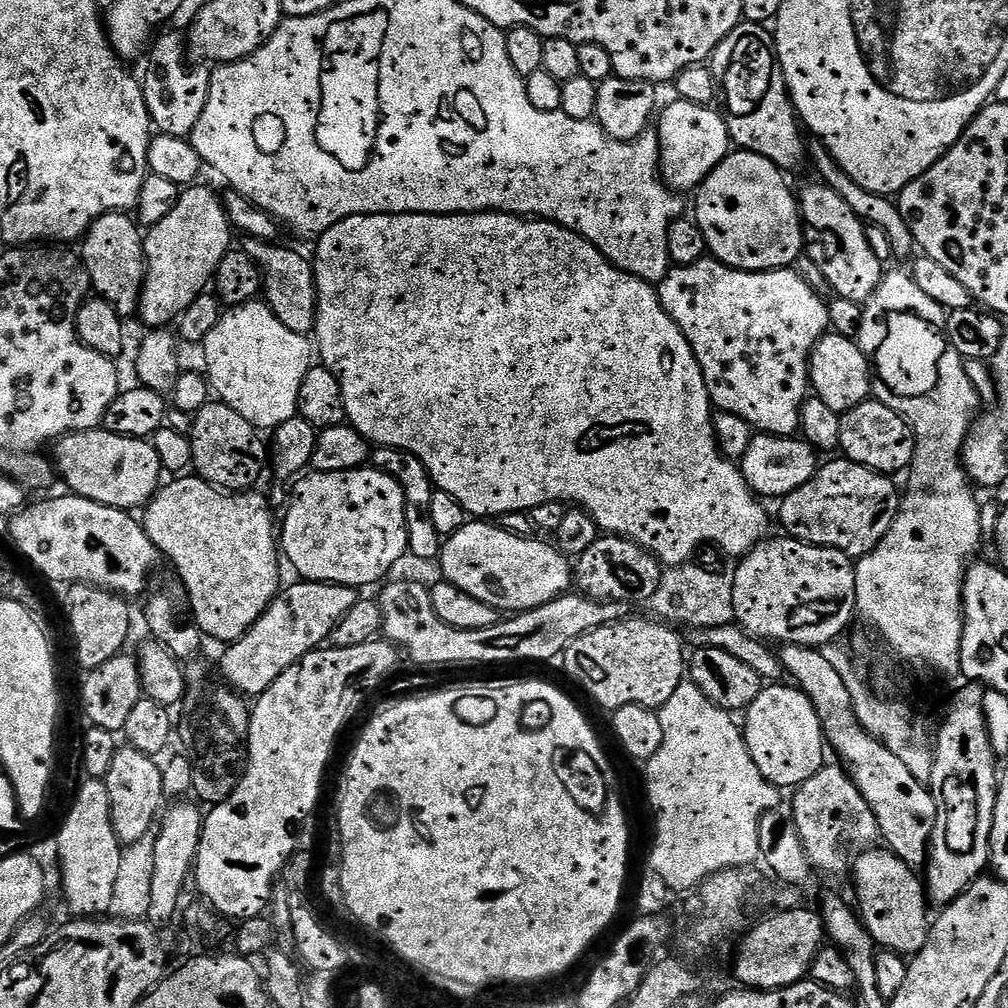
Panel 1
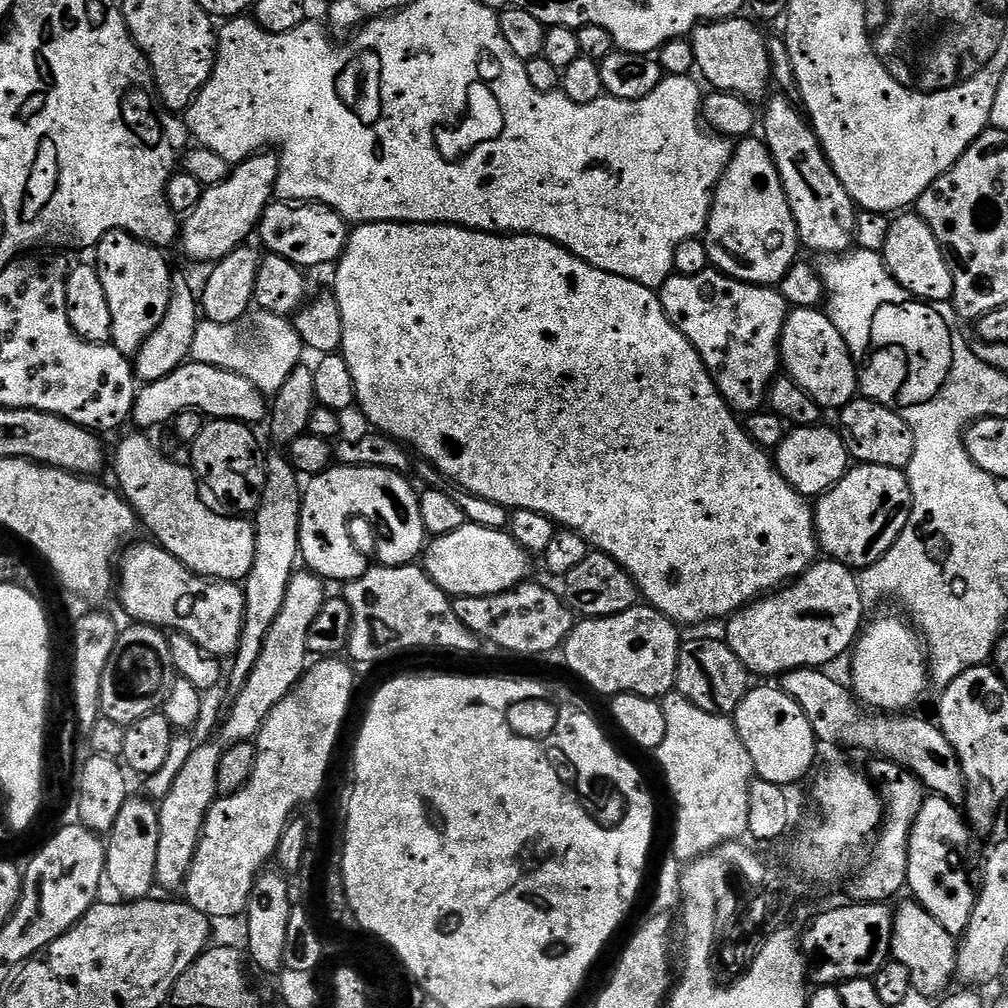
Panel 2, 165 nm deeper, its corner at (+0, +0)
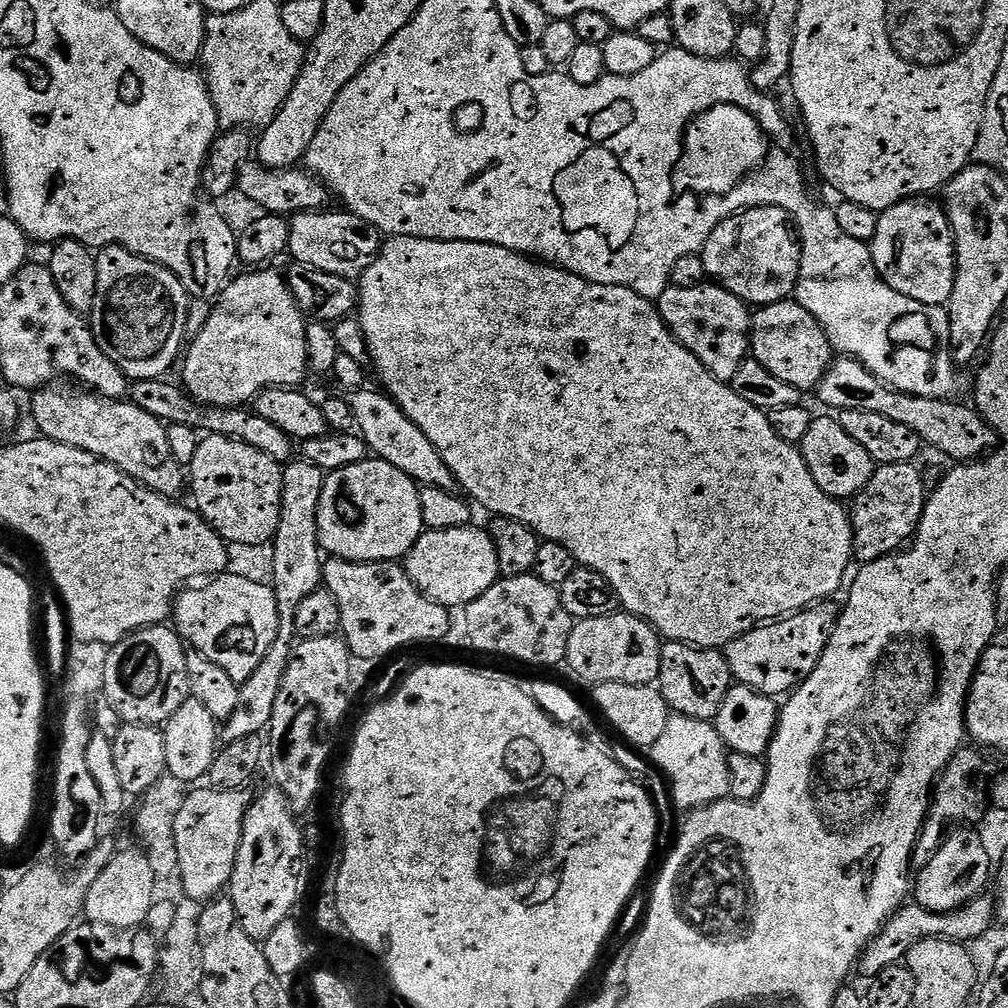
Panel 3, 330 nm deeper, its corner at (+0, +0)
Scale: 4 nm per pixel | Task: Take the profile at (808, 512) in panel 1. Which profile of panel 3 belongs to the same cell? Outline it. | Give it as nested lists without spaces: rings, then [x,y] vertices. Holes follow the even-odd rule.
[[[915,463],[883,464],[852,502],[853,555],[862,564],[893,555],[915,537],[928,489]]]

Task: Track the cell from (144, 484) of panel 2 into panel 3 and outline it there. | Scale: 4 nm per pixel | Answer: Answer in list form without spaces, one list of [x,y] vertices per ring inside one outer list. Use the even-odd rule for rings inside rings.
[[[49,386],[39,389],[32,400],[32,416],[40,427],[39,435],[45,440],[62,442],[66,446],[74,446],[78,450],[86,450],[122,470],[130,478],[134,478],[145,488],[154,490],[158,494],[169,498],[179,497],[179,492],[186,488],[185,465],[174,458],[174,450],[170,450],[170,438],[163,420],[154,418],[154,414],[146,414],[137,404],[127,399],[107,400],[105,396],[98,396],[88,390],[71,392],[61,386]]]

